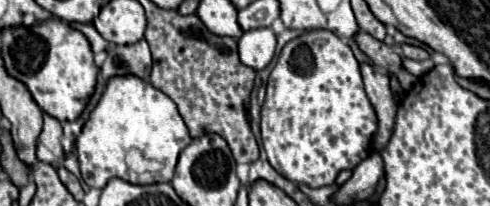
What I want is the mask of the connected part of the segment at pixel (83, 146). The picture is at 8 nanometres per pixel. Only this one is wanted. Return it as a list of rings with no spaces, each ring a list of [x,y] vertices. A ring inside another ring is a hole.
[[[114,75],[108,79],[106,89],[90,113],[88,121],[82,125],[76,137],[76,155],[82,171],[82,179],[96,189],[102,189],[108,179],[124,179],[136,185],[168,183],[174,177],[174,167],[178,163],[180,151],[192,143],[188,127],[176,109],[176,103],[158,91],[152,83],[136,75]],[[128,149],[140,149],[146,157],[162,163],[164,167],[156,173],[134,173],[126,167],[124,155]]]

